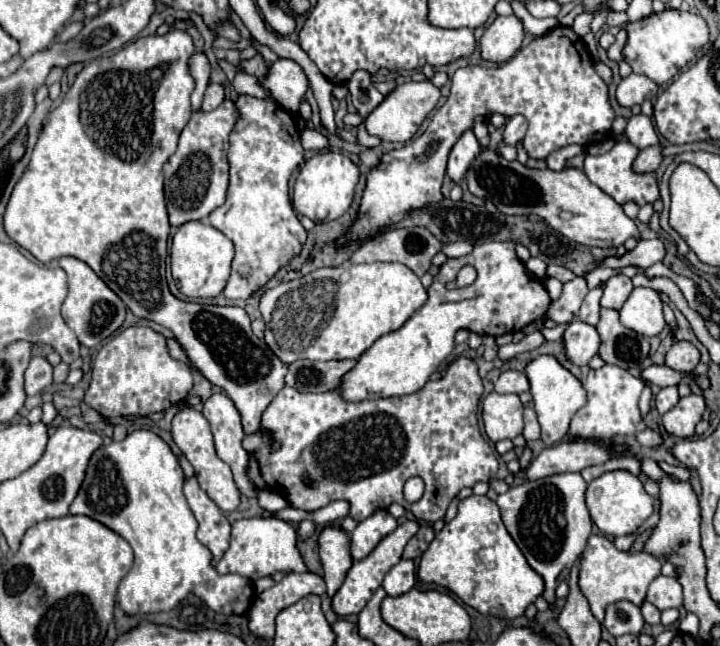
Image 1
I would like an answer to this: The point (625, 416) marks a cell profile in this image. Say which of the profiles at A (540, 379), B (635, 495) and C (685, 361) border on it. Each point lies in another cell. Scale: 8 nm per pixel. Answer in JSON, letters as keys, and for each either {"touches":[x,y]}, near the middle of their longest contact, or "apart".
{"A":{"touches":[579,409]},"B":"apart","C":"apart"}

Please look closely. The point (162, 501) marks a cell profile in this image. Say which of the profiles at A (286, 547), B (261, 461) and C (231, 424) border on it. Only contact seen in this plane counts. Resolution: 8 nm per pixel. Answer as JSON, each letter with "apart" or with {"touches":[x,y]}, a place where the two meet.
{"A":{"touches":[233,573]},"B":"apart","C":"apart"}

